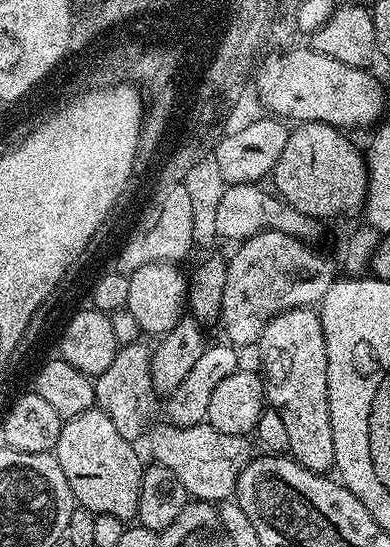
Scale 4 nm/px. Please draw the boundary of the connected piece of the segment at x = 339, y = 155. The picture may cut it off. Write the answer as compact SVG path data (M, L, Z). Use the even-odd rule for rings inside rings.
M300 122L289 131L286 150L282 150L282 158L273 166L270 180L276 183L275 191L294 210L315 220L327 222L331 216L348 216L351 212L359 213L368 196L368 165L365 157L347 140L345 133L339 128L322 122Z

